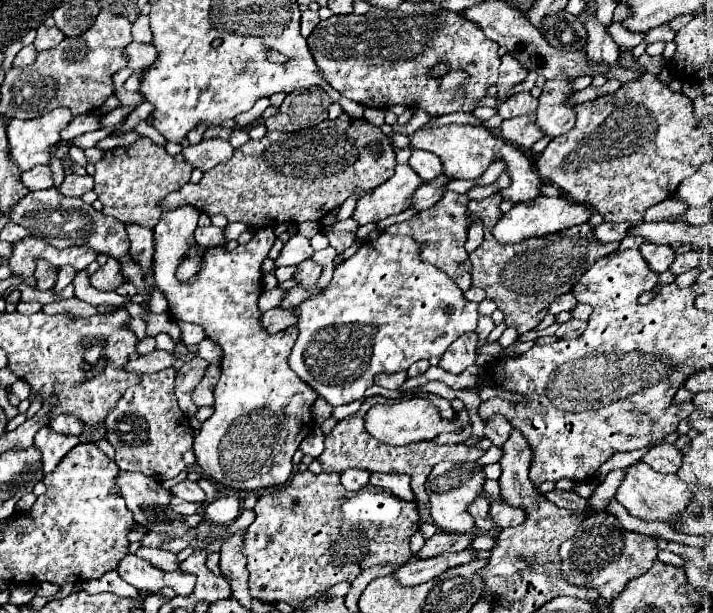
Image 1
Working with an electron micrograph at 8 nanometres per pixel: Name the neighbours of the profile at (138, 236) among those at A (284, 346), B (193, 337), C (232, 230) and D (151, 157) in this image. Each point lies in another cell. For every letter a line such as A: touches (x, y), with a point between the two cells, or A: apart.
A: touches (153, 251)
B: apart
C: apart
D: touches (139, 225)

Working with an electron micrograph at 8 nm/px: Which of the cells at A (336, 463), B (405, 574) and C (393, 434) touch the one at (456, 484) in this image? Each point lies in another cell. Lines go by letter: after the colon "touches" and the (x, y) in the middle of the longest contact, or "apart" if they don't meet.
A: touches (433, 468)
B: apart
C: apart

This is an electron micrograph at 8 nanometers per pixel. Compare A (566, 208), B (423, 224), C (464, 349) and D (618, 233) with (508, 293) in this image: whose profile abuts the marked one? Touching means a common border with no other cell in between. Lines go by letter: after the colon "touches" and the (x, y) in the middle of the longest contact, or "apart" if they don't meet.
A: touches (529, 238)
B: touches (471, 269)
C: apart
D: touches (600, 241)

